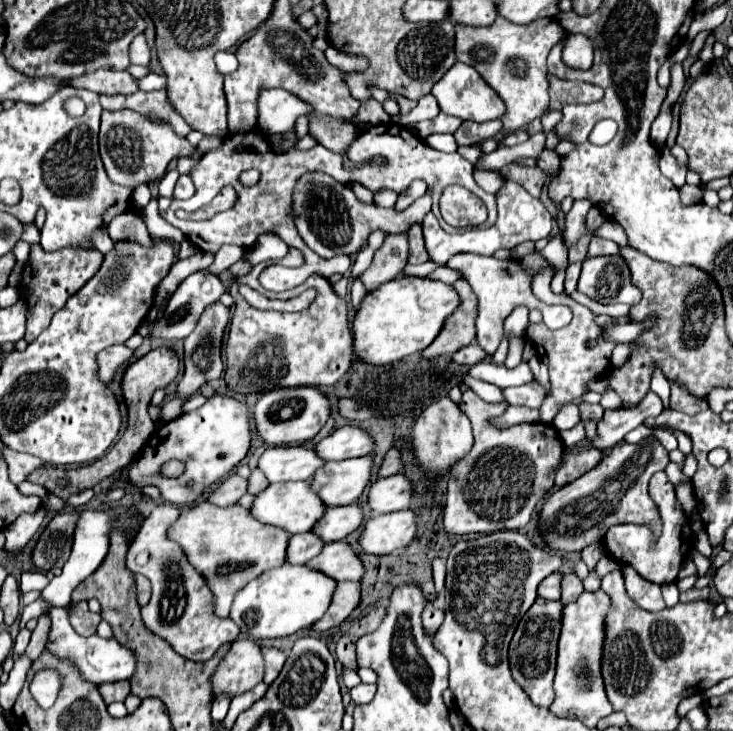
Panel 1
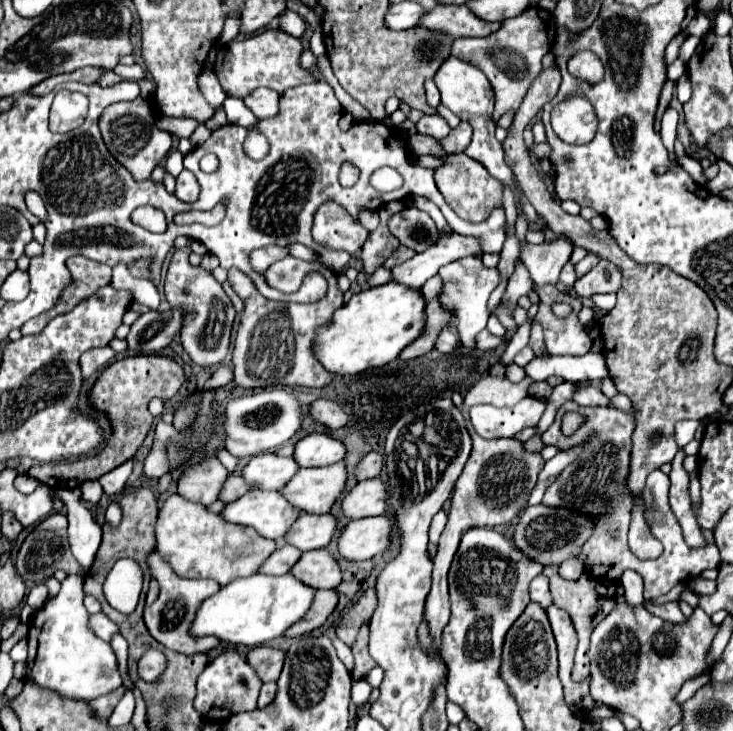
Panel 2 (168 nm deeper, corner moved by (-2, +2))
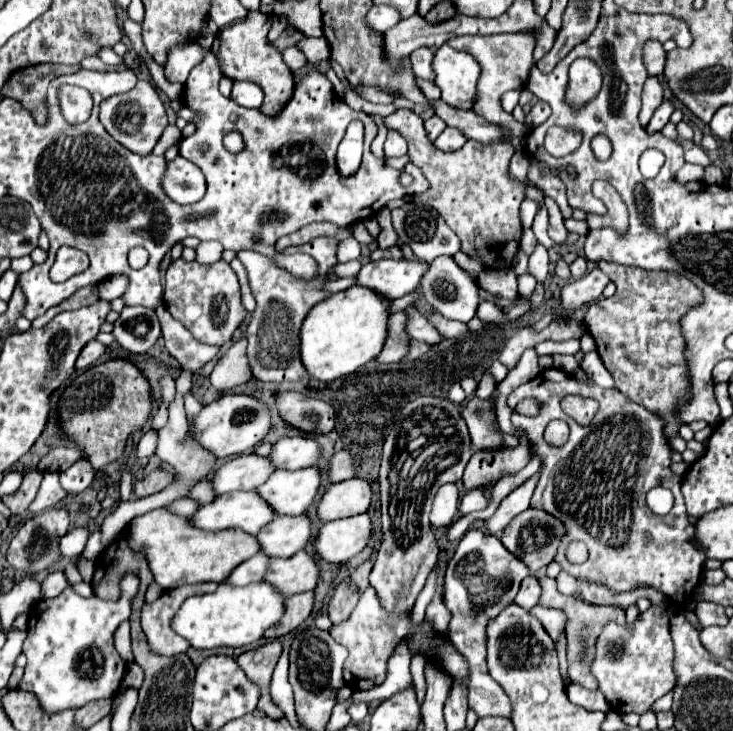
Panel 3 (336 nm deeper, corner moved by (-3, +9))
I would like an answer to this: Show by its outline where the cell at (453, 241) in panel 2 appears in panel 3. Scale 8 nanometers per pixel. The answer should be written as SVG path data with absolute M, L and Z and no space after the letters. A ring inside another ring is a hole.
M378 260L368 262L356 274L356 284L374 290L378 296L394 300L418 288L426 264L414 260Z

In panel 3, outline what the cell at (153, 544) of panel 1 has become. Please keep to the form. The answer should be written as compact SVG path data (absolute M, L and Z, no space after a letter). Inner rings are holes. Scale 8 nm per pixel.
M204 582L194 586L178 586L172 590L166 590L164 596L160 596L152 604L142 606L142 630L146 634L148 646L158 656L178 656L188 650L186 640L182 640L178 634L170 632L170 616L174 616L174 610L180 608L180 604L194 594L206 594L214 592L218 584Z

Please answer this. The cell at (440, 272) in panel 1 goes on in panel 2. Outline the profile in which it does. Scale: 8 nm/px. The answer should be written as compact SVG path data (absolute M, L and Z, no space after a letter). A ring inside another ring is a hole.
M439 275L431 277L423 287L425 297L437 297L437 293L441 293L441 291L443 291L443 287L441 287L441 277Z

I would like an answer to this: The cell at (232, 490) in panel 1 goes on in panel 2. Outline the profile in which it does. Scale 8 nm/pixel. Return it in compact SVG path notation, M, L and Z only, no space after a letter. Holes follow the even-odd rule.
M211 457L199 465L191 465L179 479L179 495L193 503L211 505L217 501L229 473L219 463L217 457Z

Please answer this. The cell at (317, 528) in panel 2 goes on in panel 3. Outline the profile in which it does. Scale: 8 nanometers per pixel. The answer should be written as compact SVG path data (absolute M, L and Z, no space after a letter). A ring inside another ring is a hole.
M274 516L256 534L260 552L270 558L290 558L310 540L310 520L300 516Z

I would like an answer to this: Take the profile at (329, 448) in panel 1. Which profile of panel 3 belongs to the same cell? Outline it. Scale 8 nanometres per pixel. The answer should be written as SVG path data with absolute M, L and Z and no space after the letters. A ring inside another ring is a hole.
M282 438L270 452L274 470L302 470L314 466L318 458L320 448L312 438Z

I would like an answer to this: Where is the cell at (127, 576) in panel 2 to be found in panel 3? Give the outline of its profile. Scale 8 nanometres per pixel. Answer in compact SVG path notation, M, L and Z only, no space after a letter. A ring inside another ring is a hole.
M125 574L120 582L121 597L116 602L100 600L98 596L82 598L70 586L58 598L40 600L30 610L28 636L22 646L22 654L26 654L28 662L18 688L32 692L38 698L42 710L50 714L56 714L62 710L78 710L88 702L94 702L100 698L112 698L120 690L122 676L126 672L126 662L120 658L120 654L114 648L114 632L124 620L128 620L130 602L138 592L139 583L139 578L135 574Z

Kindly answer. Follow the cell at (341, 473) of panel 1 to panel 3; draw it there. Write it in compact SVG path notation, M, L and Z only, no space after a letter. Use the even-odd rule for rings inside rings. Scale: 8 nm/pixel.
M316 466L304 468L298 472L274 472L262 486L256 488L256 494L270 504L278 516L298 516L312 504L314 494L318 492L320 472Z

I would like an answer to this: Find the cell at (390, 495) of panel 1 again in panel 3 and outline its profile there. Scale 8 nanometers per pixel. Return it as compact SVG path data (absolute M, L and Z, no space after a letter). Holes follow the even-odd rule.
M350 478L332 484L320 498L316 512L320 522L332 522L356 514L364 514L372 500L372 486L362 478Z

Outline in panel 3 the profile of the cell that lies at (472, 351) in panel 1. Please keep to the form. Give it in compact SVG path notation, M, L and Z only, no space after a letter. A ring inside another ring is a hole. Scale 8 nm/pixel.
M412 304L408 306L406 310L406 334L410 338L416 338L416 340L430 340L430 344L436 344L440 342L440 334L438 330L422 316L422 312Z

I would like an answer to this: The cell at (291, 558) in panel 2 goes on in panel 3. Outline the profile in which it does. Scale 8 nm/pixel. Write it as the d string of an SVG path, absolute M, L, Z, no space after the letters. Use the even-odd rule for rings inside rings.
M256 554L252 556L250 560L242 562L240 566L236 566L230 576L226 580L222 580L222 584L230 584L230 586L248 586L252 582L260 582L262 576L266 574L266 568L268 568L268 562L266 556L262 554Z

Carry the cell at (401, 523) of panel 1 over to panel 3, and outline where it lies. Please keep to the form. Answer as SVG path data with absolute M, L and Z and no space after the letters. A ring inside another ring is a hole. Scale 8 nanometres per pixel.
M368 514L326 522L316 536L316 554L330 564L344 564L352 556L364 550L372 534L372 522Z

